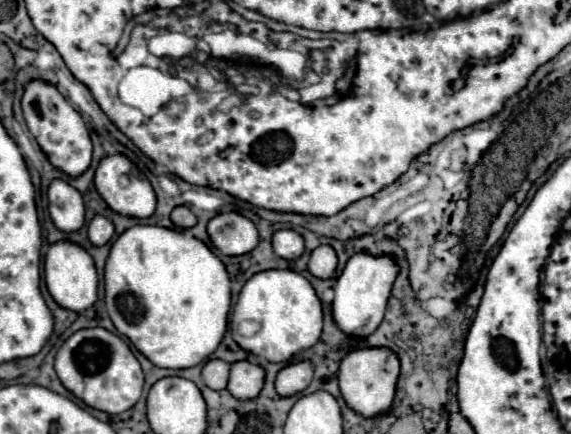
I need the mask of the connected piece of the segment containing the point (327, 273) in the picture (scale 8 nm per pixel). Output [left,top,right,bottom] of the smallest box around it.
[309,245,337,279]

